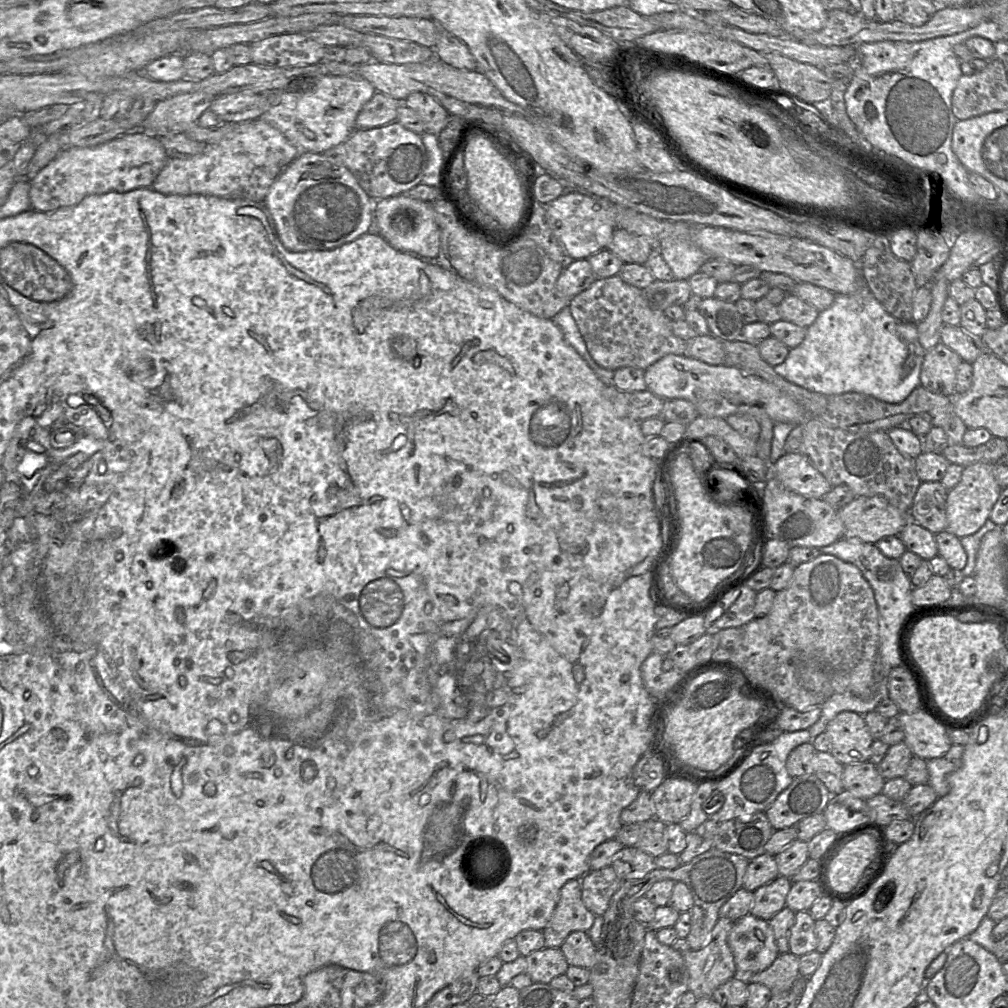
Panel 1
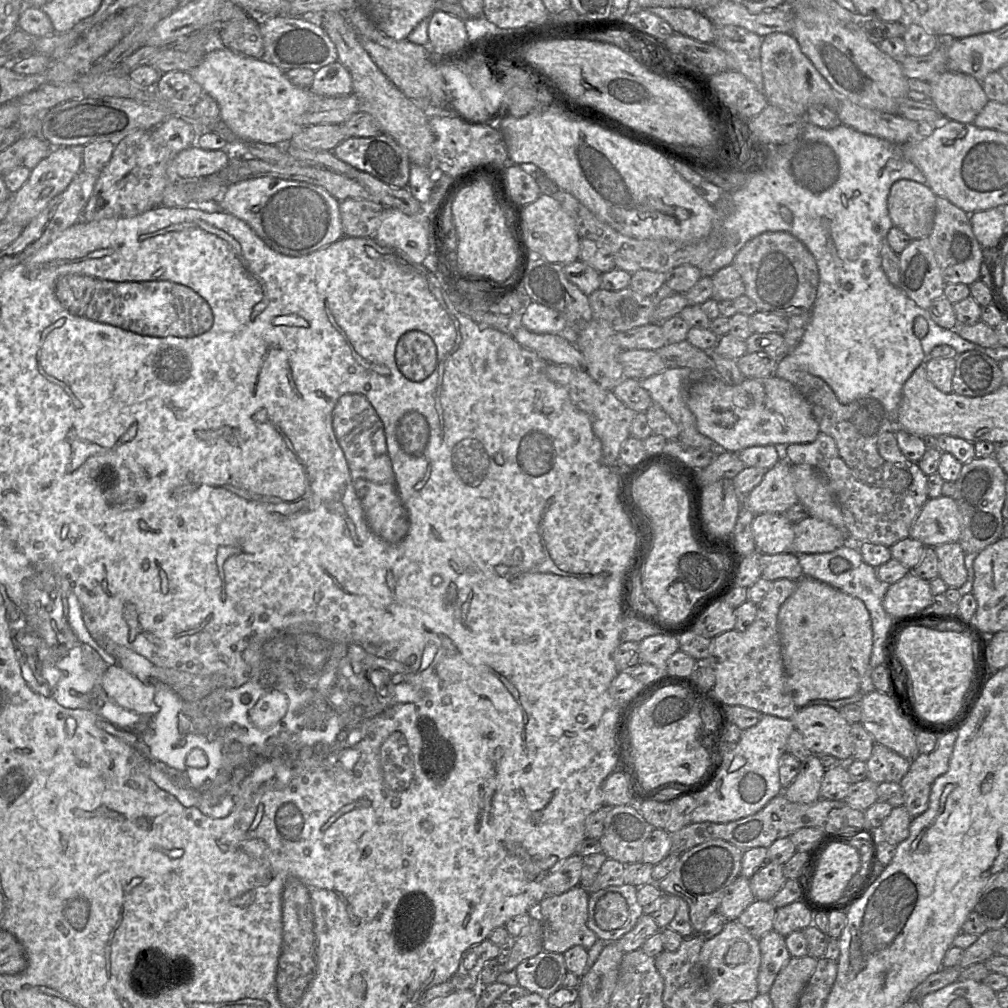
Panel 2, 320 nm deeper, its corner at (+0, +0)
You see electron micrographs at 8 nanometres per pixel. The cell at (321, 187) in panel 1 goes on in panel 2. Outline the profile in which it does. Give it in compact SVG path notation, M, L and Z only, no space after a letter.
M252 177L227 187L218 203L221 210L245 221L270 248L284 255L307 255L344 236L339 201L323 187L308 182Z

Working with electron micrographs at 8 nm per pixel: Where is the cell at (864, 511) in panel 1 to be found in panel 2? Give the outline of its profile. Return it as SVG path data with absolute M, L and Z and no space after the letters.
M811 516L795 523L794 532L791 552L797 555L832 552L847 541L846 531Z

